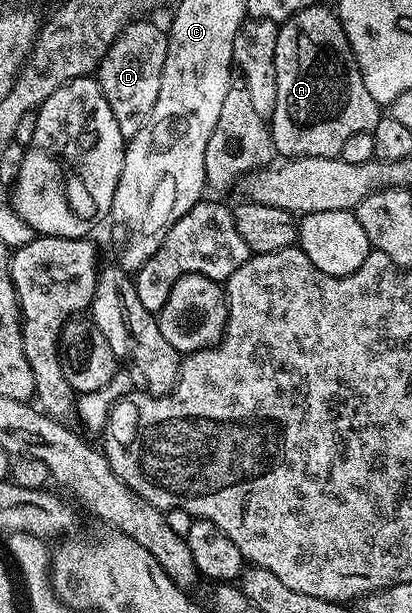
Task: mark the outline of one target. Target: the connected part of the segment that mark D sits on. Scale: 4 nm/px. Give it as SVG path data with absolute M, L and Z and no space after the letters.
M139 18L127 25L109 50L105 58L99 63L97 69L97 79L109 106L113 110L113 118L117 118L117 126L121 130L124 138L130 138L145 126L145 118L153 110L153 102L157 102L157 90L161 90L161 78L163 77L163 67L165 66L165 54L167 53L167 33L155 24L146 24L146 19Z

